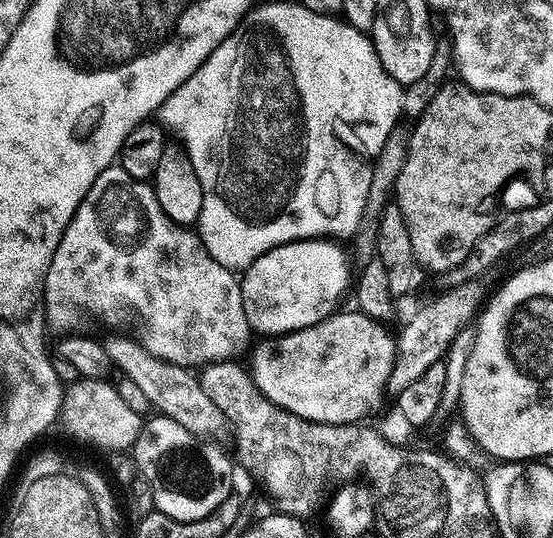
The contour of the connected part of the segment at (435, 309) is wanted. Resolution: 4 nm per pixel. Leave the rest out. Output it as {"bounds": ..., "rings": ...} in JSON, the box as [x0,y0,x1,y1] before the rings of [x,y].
{"bounds":[387,277,490,395],"rings":[[[477,277],[468,283],[458,284],[454,289],[443,290],[438,299],[416,310],[403,325],[395,338],[393,371],[390,373],[387,390],[394,395],[414,383],[420,375],[428,371],[432,363],[441,360],[459,330],[469,322],[468,317],[474,308],[477,310],[490,293],[489,280]]]}

